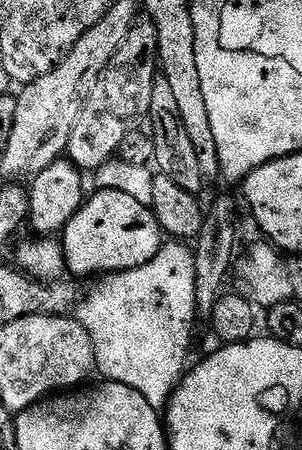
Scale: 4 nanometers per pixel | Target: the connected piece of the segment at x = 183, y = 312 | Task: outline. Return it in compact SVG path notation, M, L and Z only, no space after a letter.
M180 242L161 243L154 259L141 268L109 275L85 300L83 297L79 301L74 312L75 319L80 321L90 336L96 351L95 371L101 372L105 381L113 380L122 386L130 386L130 390L138 390L138 394L142 394L142 398L146 398L146 402L157 410L167 409L172 391L186 371L188 347L192 344L192 323L198 320L196 258L189 249L187 252L184 248L187 247Z

